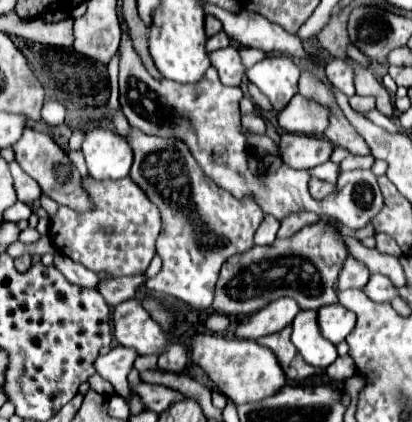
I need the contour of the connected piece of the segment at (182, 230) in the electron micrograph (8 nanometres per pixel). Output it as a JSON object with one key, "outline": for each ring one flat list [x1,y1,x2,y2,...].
{"outline":[[136,128,130,130,128,142,134,150,130,178,158,206,162,218,162,232,156,240,162,270,146,282,146,288,156,294,174,296,196,312,206,312,212,306,220,266,230,256,242,254,254,246,252,238,264,214,252,198,236,200,226,190,218,188,200,170,184,142,148,136]]}

